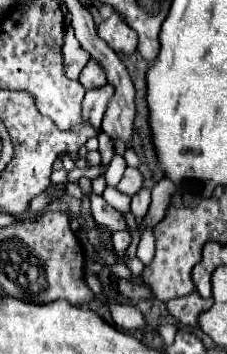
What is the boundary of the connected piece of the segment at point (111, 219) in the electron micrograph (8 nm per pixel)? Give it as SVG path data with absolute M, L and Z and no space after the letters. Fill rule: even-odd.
M91 193L89 199L91 199L91 215L97 225L103 225L107 229L127 229L129 231L123 213L119 213L111 205L107 205L107 201L101 195Z

